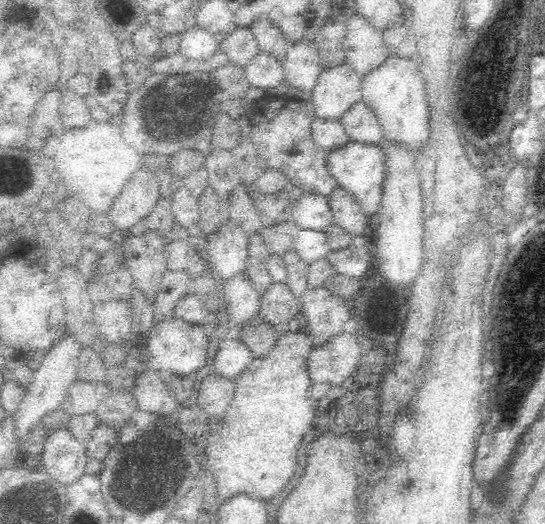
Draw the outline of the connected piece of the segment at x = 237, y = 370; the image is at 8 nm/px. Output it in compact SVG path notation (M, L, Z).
M232 334L224 339L212 356L214 358L214 372L220 376L226 376L226 378L242 374L246 370L246 366L254 360L252 349L244 342L232 340L232 338L238 337Z

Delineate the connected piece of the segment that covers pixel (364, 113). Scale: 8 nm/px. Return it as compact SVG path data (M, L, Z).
M364 102L354 104L341 120L352 141L362 144L381 144L383 141L382 125Z

